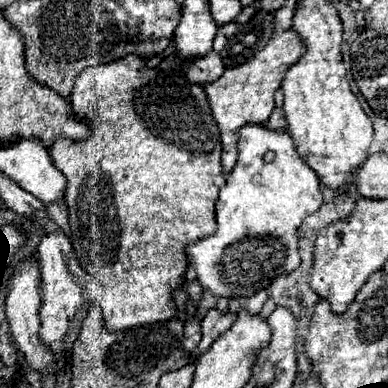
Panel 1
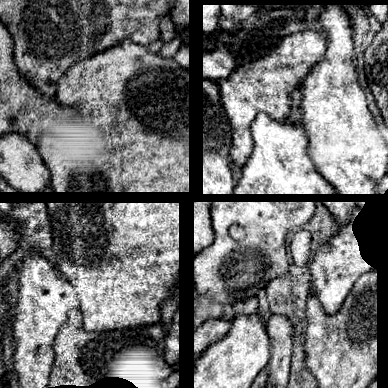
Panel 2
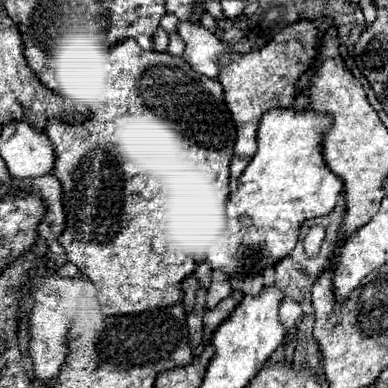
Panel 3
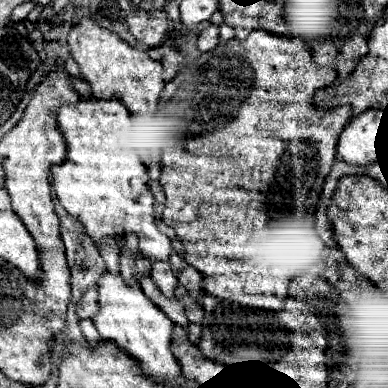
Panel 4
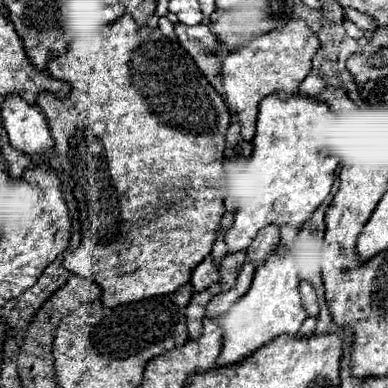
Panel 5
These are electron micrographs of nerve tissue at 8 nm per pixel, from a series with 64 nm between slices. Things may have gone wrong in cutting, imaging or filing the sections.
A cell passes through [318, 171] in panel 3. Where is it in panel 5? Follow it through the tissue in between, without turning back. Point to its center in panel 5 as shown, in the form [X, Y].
[287, 182]

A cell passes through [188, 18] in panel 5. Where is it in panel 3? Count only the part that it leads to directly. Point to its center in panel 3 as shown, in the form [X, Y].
[178, 0]

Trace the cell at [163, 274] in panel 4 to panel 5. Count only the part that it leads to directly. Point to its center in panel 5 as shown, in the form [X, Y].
[232, 266]

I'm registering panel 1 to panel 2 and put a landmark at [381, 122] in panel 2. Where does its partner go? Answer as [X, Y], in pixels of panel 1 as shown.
[366, 107]

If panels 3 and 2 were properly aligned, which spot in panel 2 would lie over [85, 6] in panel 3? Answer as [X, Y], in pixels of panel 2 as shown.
[79, 0]

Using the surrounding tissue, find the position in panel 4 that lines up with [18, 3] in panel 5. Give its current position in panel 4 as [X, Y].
[370, 2]

